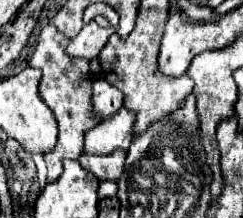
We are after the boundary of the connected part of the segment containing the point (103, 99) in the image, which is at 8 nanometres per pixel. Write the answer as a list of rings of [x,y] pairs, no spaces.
[[[98,78],[92,86],[92,108],[94,114],[102,120],[110,118],[112,114],[116,114],[118,108],[122,108],[122,92],[116,90],[114,86],[110,86],[104,78]]]

